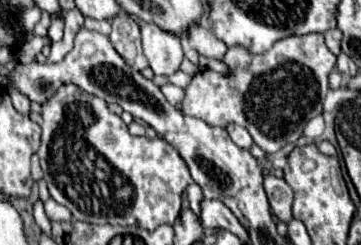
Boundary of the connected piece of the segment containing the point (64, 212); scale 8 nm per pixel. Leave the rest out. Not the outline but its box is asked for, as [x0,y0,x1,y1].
[44,199,72,221]

